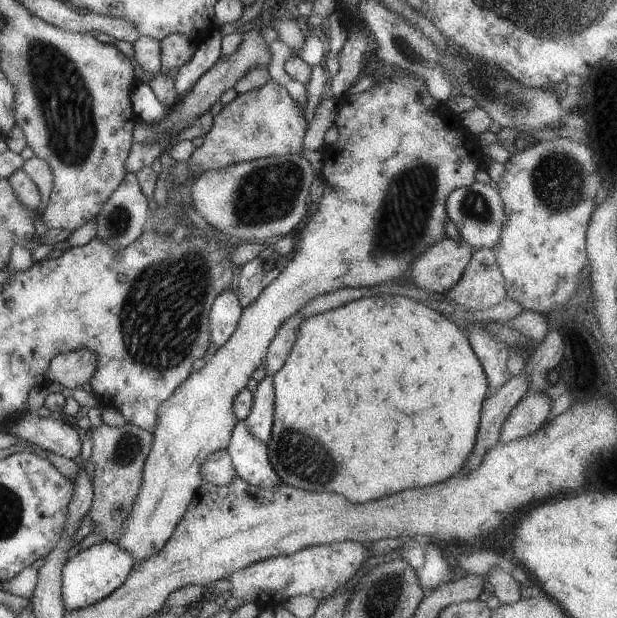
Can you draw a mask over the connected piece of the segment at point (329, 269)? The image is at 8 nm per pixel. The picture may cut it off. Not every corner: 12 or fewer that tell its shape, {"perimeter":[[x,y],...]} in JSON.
{"perimeter":[[425,82],[337,99],[287,266],[161,402],[110,541],[163,548],[317,295],[406,276],[487,158]]}

